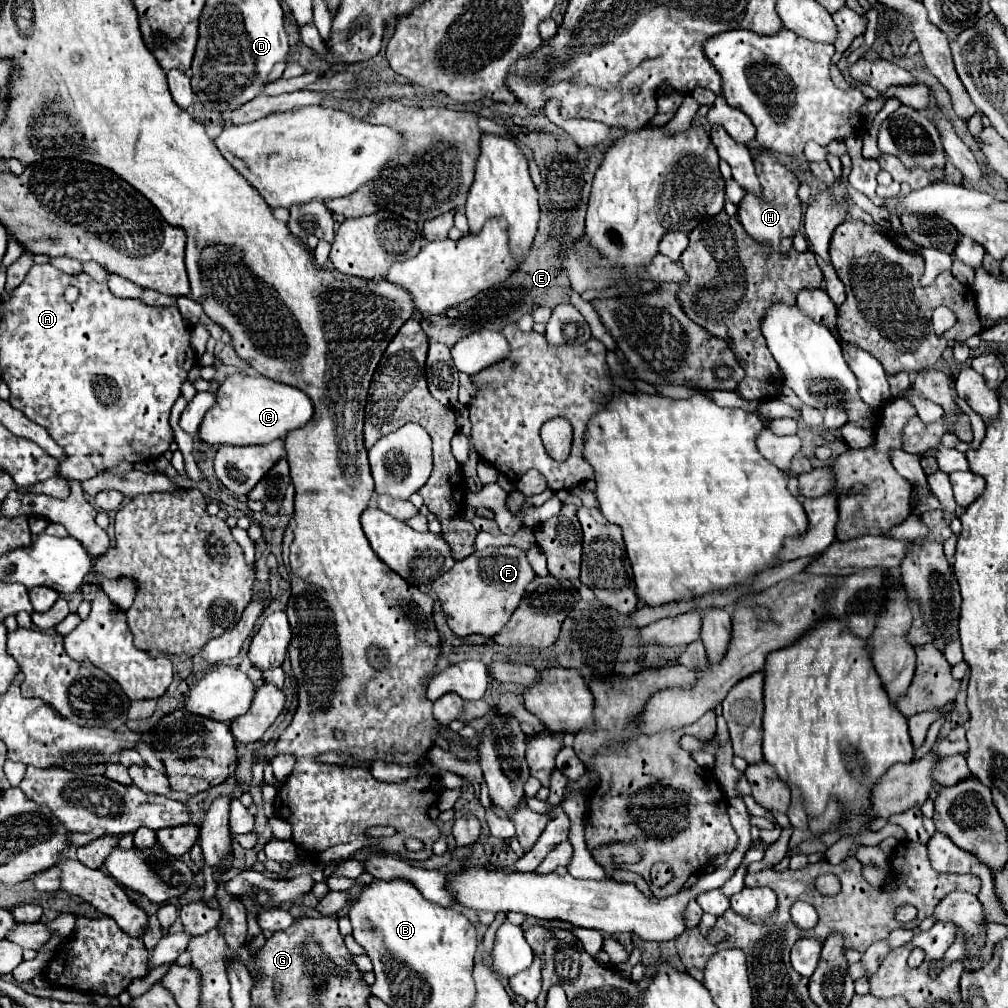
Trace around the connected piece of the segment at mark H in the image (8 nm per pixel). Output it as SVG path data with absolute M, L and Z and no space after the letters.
M769 153L755 155L755 169L763 187L763 197L745 195L743 201L739 203L737 217L751 239L755 239L759 245L767 245L779 255L787 255L787 251L791 249L793 237L801 225L801 201L797 199L799 179L777 157Z

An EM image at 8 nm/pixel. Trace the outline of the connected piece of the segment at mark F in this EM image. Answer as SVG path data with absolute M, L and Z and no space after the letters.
M487 547L463 561L457 561L445 575L433 583L433 591L441 601L447 623L457 635L497 635L513 611L519 607L527 585L535 579L535 571L527 561L527 551L519 547Z

